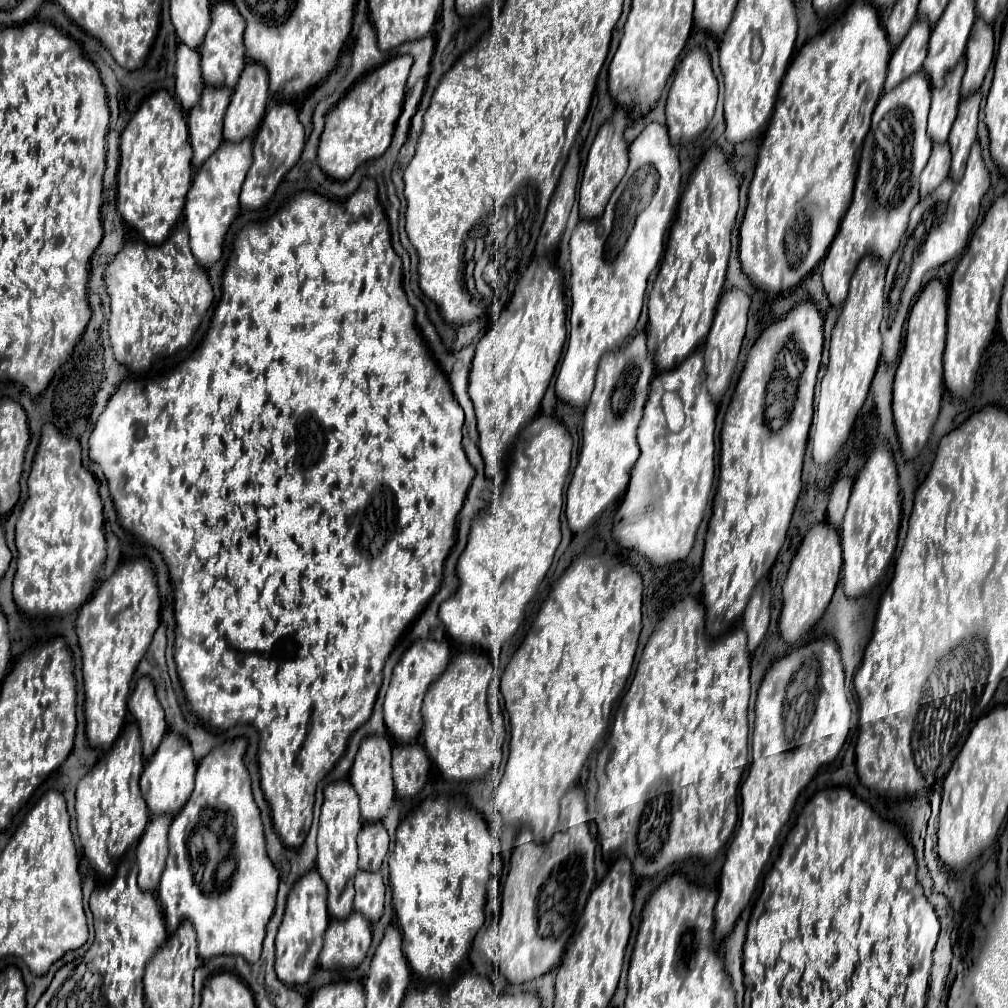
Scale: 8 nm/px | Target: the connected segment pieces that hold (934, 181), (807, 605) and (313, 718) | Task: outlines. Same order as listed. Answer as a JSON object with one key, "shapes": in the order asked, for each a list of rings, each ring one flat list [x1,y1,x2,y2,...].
{"shapes":[[[933,144,931,158,919,176,919,190,921,196,927,196,933,192,947,176,949,176,949,166,951,166,951,152,947,144]],[[819,522,805,534,797,554,791,560,787,578,783,582,783,612,779,618,779,630,785,642,799,640,825,612,835,584,841,574,841,538,831,522]],[[363,178,359,188,343,202,333,202,325,196,319,196,311,190,303,190,297,192,295,196,287,198,287,202,279,208,285,212,283,220,277,222,275,226,275,216,271,216,265,222,257,222,253,226,247,226,239,232,239,236,235,238,233,244,233,254,227,262,227,268,223,272,223,298,211,318,207,336,201,344,201,348,179,366,163,374,157,378,127,378,123,380,115,394,109,398,103,414,99,416,95,430,89,438,89,456,91,460,95,460,97,464,101,464,103,474,107,476,109,482,109,492,113,498,113,504,117,508,119,520,123,524,125,530,133,532,135,536,139,536,143,542,155,546,169,568,169,576,171,582,175,586,175,620,177,620,177,636,175,636,175,664,177,664,177,674,185,692,185,698,189,702,189,706,193,708,193,712,199,716,203,726,209,728,219,728,219,730,227,730,229,726,235,724,253,724,259,732,259,774,261,774,261,790,265,794,265,800,271,806,271,816,273,816,273,826,281,838,281,842,287,848,299,848,307,834,309,834,309,826,311,826,311,818,313,818,313,802,315,802,315,786,317,782,337,764,337,760,341,758,341,754,345,752,347,740,349,736,369,720,377,692,381,688,381,670,383,664,391,652,391,648,395,646,399,634,423,612,423,608,427,606,427,602,431,600,431,596,435,594,435,590,441,584,441,576,443,576,443,562,455,542,455,522,457,522,457,514,463,506,463,498,473,482,475,470,467,460,467,454,463,450,463,410,459,408,459,404,453,398,449,380,445,376,445,372,439,368,439,364,433,360,427,344,423,342,417,326,415,326,415,310,409,306,407,296,403,292,403,282,401,282,401,258,395,254,395,250,391,248,391,232,389,232,389,222,385,216,385,210,379,202,379,194,377,194,377,184,371,178]]]}

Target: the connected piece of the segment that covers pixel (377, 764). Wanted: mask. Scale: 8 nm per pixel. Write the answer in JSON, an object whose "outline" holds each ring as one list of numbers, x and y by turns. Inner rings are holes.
{"outline":[[367,736,363,738,355,762,349,772,349,780,359,796,359,808,361,808,361,818,365,822,379,822,383,820,387,808,395,800,395,788,393,788,393,776,391,776,391,736]]}

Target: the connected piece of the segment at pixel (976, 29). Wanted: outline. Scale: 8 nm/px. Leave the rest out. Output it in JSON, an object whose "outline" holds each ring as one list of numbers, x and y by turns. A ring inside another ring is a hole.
{"outline":[[981,18,975,20,971,28,971,36,967,42,967,70,963,76,963,86,961,86,961,96,965,98,969,92,979,90,991,62,993,62,993,28,985,24]]}

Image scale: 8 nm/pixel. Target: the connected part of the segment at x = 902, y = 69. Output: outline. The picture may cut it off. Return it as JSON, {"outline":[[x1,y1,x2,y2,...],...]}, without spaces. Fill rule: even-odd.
{"outline":[[917,18,903,42,895,48,889,72,885,80,885,92,893,90,899,82,907,80,911,74,919,72,923,68,923,62,927,58,927,46,929,46,929,34,931,26,927,18]]}

